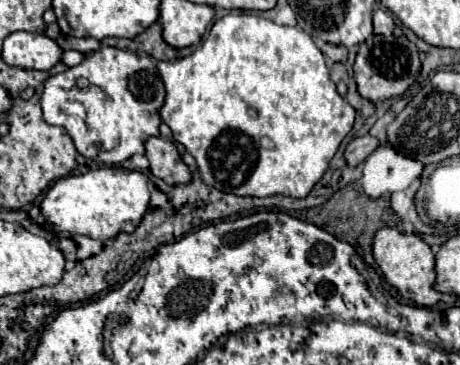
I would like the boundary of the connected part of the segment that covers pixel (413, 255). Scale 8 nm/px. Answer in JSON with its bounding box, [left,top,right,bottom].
[372,228,440,308]

